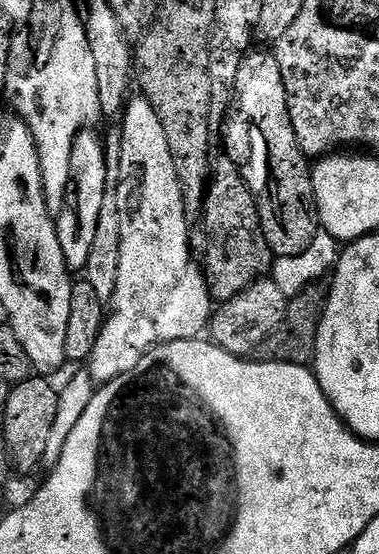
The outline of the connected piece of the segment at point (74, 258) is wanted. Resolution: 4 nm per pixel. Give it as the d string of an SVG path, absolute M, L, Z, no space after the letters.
M93 129L81 131L75 137L75 145L71 149L71 173L69 184L65 194L65 204L61 211L56 212L57 236L59 237L59 249L63 251L63 261L69 266L70 272L84 272L87 265L87 257L91 253L95 232L99 226L99 213L103 209L103 193L107 185L107 165L105 164L105 144L102 136Z

